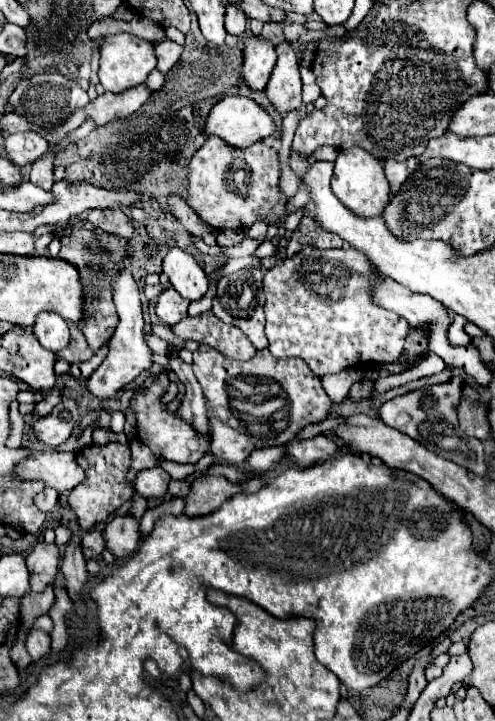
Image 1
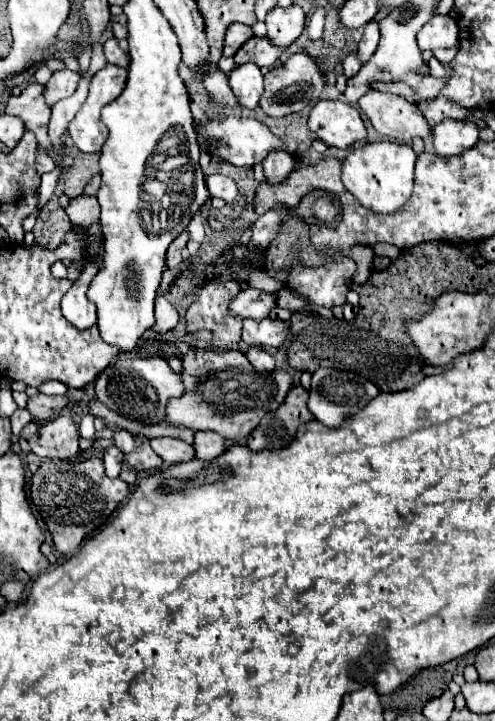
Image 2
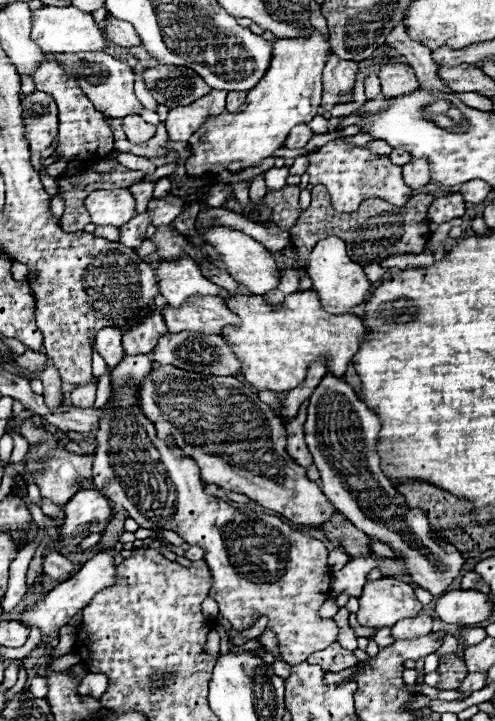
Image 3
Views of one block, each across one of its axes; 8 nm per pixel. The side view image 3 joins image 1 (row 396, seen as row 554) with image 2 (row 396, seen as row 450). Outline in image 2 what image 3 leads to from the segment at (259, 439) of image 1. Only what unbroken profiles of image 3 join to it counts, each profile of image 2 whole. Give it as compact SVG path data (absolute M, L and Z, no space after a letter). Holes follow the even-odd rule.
M120 356L112 366L108 366L94 382L96 398L106 404L112 412L142 422L142 424L158 424L166 418L166 404L170 398L184 394L184 384L180 376L172 372L164 356Z

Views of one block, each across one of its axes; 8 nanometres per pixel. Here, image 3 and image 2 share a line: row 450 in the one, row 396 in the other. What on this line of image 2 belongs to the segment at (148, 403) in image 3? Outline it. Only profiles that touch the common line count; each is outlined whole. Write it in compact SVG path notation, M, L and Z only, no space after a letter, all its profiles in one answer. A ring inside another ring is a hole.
M190 350L182 360L184 370L180 376L186 386L186 394L168 402L166 420L172 426L212 430L228 440L244 440L260 424L264 414L276 410L276 406L284 402L288 390L294 386L294 378L284 370L268 374L256 372L238 350Z

